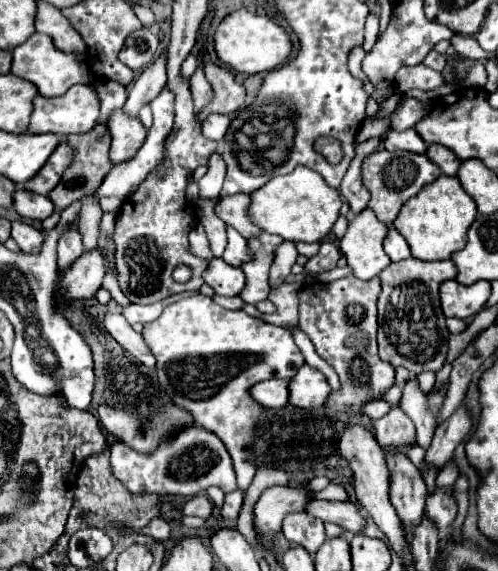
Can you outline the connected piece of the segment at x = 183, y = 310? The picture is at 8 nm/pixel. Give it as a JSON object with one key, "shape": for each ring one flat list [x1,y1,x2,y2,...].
{"shape":[[193,294,167,306,157,320,147,322,143,328,143,338,151,348,153,356,157,358,157,376,165,394,171,396,177,406,189,410,201,426,205,426,209,432,221,438,221,442,227,446,233,458,237,484,241,490,247,490,255,476,253,452,251,452,253,428,255,428,257,416,263,410,249,396,249,388,269,378,291,378,297,372,297,368,305,362,289,330,263,322,259,318,253,318,243,310,237,310,237,312,225,310,219,304,215,304,211,298,203,294]]}

